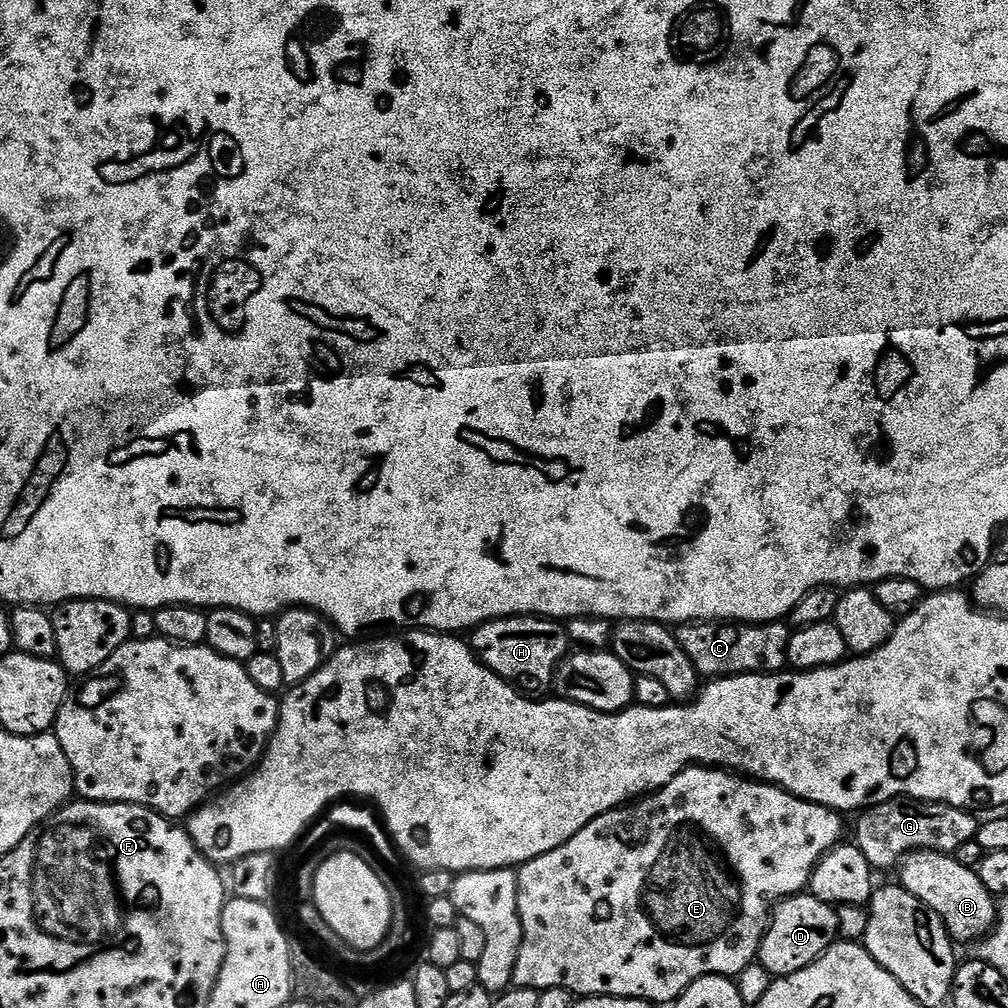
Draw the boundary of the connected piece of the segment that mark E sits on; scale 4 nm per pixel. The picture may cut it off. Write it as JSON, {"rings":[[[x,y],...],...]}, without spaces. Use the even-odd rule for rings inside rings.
{"rings":[[[693,766],[682,770],[665,788],[594,817],[586,827],[578,830],[578,834],[574,834],[574,838],[562,842],[562,846],[519,865],[516,872],[518,914],[524,937],[518,962],[514,966],[513,985],[537,990],[567,988],[580,998],[627,996],[630,1000],[647,1000],[653,1005],[671,1005],[684,993],[686,986],[690,986],[690,982],[698,982],[698,978],[735,978],[759,957],[760,944],[764,941],[768,921],[776,905],[789,896],[801,895],[809,887],[817,862],[845,839],[844,820],[845,817],[834,809],[798,798],[774,784],[765,784],[711,766]]]}

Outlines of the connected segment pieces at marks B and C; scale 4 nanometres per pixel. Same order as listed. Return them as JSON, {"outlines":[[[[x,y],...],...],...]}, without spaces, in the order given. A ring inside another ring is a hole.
{"outlines":[[[[910,852],[899,865],[898,883],[914,898],[921,900],[946,926],[953,941],[979,942],[996,927],[997,897],[982,886],[979,871],[967,868],[956,861],[955,855],[946,852]]],[[[693,622],[675,629],[678,646],[704,678],[747,676],[749,672],[771,674],[788,668],[788,647],[793,629],[784,622],[741,624],[739,622]]]]}

